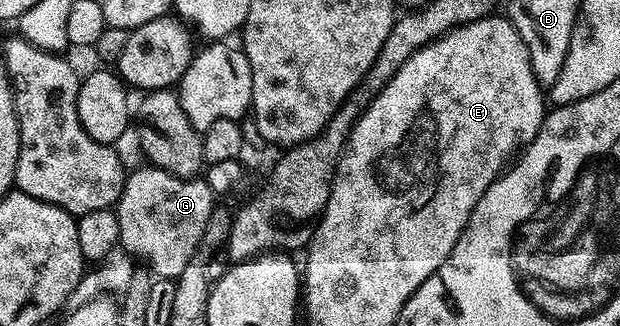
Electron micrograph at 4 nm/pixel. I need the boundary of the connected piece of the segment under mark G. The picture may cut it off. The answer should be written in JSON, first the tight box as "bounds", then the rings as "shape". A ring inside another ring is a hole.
{"bounds":[113,166,217,281],"shape":[[[142,166],[128,174],[121,197],[113,208],[119,226],[119,247],[144,261],[158,278],[174,281],[181,269],[189,265],[189,257],[193,257],[201,233],[209,225],[217,196],[206,178],[179,179],[160,167]]]}

